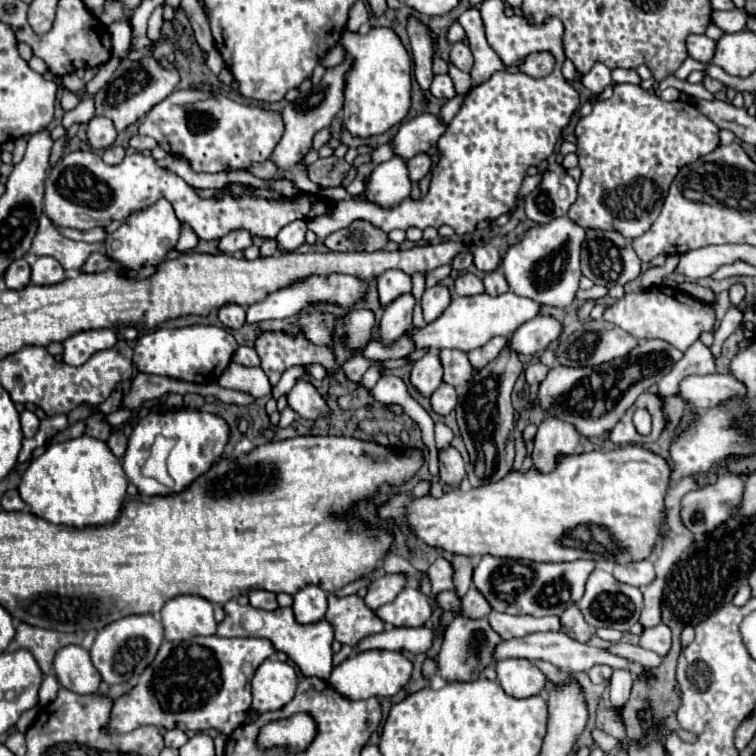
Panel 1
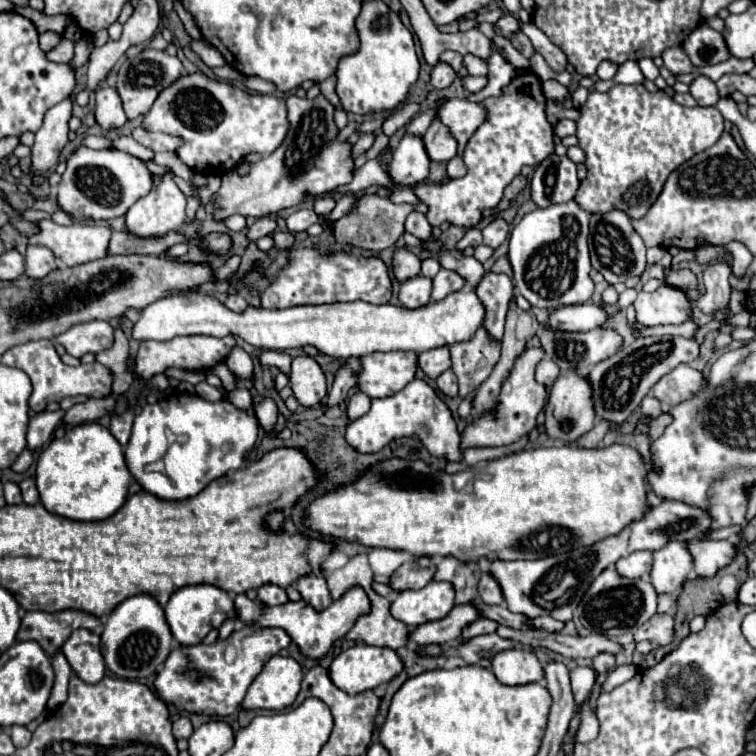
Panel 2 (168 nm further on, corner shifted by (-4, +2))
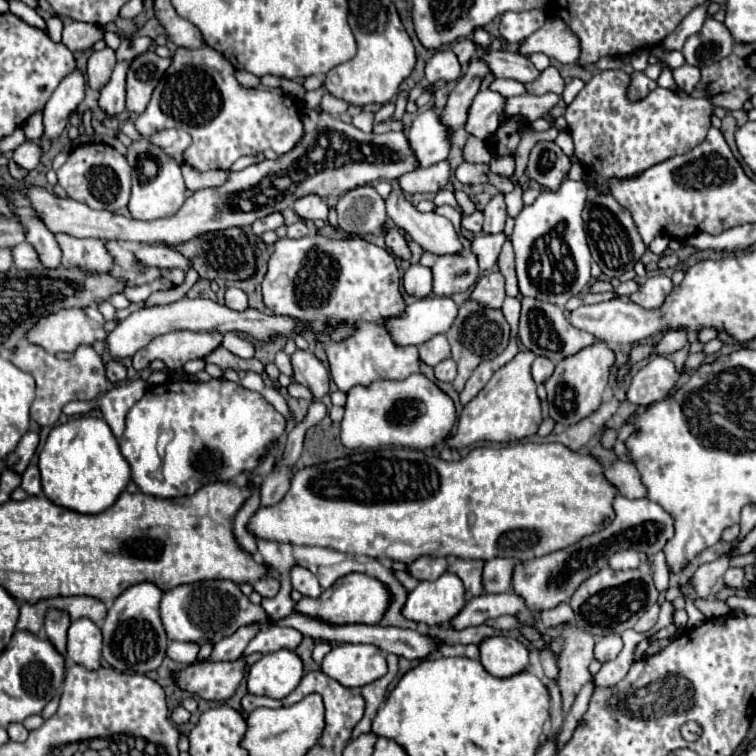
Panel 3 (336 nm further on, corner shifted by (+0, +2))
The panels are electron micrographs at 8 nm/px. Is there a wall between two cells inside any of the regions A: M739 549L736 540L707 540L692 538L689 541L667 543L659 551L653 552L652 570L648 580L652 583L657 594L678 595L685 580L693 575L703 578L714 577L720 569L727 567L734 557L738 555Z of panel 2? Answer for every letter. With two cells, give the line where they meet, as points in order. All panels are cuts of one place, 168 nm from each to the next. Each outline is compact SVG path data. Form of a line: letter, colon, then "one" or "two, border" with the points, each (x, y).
A: two, border (688, 541), (688, 549), (692, 555), (693, 574)

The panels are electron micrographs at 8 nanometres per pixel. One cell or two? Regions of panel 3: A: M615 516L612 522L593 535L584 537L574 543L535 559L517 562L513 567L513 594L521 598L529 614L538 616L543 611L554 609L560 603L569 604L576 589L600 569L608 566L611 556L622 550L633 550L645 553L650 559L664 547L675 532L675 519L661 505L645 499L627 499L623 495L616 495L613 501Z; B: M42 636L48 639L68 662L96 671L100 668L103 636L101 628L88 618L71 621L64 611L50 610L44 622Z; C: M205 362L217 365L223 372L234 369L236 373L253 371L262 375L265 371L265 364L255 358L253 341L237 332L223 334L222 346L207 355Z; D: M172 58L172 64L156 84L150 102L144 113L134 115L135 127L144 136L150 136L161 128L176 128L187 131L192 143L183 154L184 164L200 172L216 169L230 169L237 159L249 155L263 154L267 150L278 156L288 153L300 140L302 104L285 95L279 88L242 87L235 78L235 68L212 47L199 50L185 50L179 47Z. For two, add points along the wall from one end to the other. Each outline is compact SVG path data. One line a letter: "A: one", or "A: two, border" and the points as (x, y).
A: one
B: two, border (71, 621), (66, 630), (66, 658)
C: two, border (220, 346), (229, 350), (237, 357), (254, 358)
D: one

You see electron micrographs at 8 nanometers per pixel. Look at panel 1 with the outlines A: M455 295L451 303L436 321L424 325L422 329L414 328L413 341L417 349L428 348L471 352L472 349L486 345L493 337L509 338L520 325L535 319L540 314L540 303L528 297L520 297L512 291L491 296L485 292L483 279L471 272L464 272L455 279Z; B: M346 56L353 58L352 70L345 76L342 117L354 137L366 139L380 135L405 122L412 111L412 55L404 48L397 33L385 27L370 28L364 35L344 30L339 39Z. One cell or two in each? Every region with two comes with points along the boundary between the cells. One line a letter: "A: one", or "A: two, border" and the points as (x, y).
A: two, border (484, 292), (471, 296), (455, 295)
B: one

